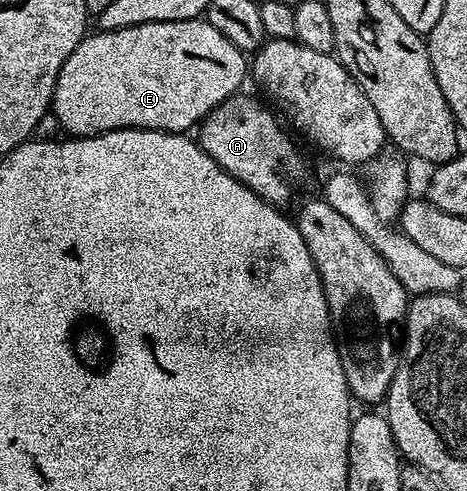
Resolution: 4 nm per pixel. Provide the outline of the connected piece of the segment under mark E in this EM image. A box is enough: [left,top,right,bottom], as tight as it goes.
[50,19,248,139]

